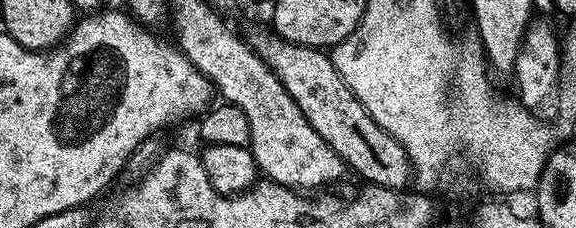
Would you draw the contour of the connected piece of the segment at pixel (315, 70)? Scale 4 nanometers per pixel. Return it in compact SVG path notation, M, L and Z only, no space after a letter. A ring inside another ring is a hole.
M267 25L260 26L246 34L246 41L253 52L271 68L274 76L290 92L294 104L302 108L302 116L310 120L310 128L338 152L345 167L352 170L365 183L391 190L403 191L404 186L414 178L414 171L402 144L390 136L374 119L366 108L350 92L346 80L338 76L338 68L334 68L331 57L323 49L315 46L299 46L281 38Z

